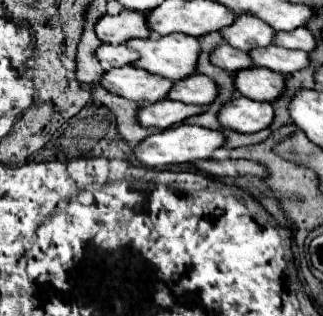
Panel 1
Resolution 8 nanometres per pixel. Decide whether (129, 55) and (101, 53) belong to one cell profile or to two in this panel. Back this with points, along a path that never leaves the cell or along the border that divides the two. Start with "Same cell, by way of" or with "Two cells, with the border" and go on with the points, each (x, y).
Same cell, by way of (115, 53)

